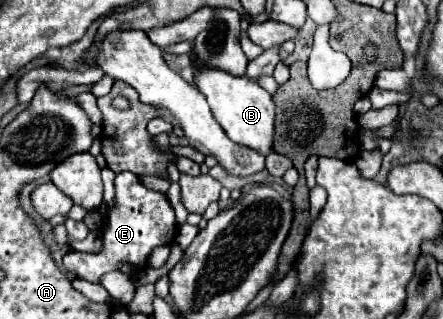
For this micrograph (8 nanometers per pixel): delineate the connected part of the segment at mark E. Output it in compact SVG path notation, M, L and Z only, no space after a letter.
M131 172L117 174L115 178L115 204L111 212L107 214L103 222L103 236L101 236L101 250L97 254L87 254L87 252L69 252L63 258L65 270L71 272L73 276L85 278L89 282L99 282L99 278L105 272L113 272L119 268L119 264L127 262L135 270L145 268L147 258L153 248L157 246L167 246L175 238L177 226L175 226L175 212L171 208L171 202L165 194L153 192L145 188L139 182L139 176Z

